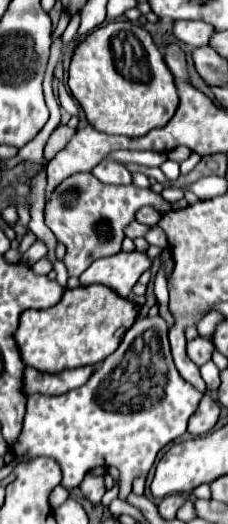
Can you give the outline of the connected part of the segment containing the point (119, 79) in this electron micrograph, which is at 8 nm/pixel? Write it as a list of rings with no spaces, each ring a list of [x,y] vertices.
[[[132,21],[106,23],[74,47],[68,67],[68,87],[84,109],[88,123],[108,135],[140,137],[154,127],[164,127],[178,107],[174,77],[162,53],[150,33]]]

